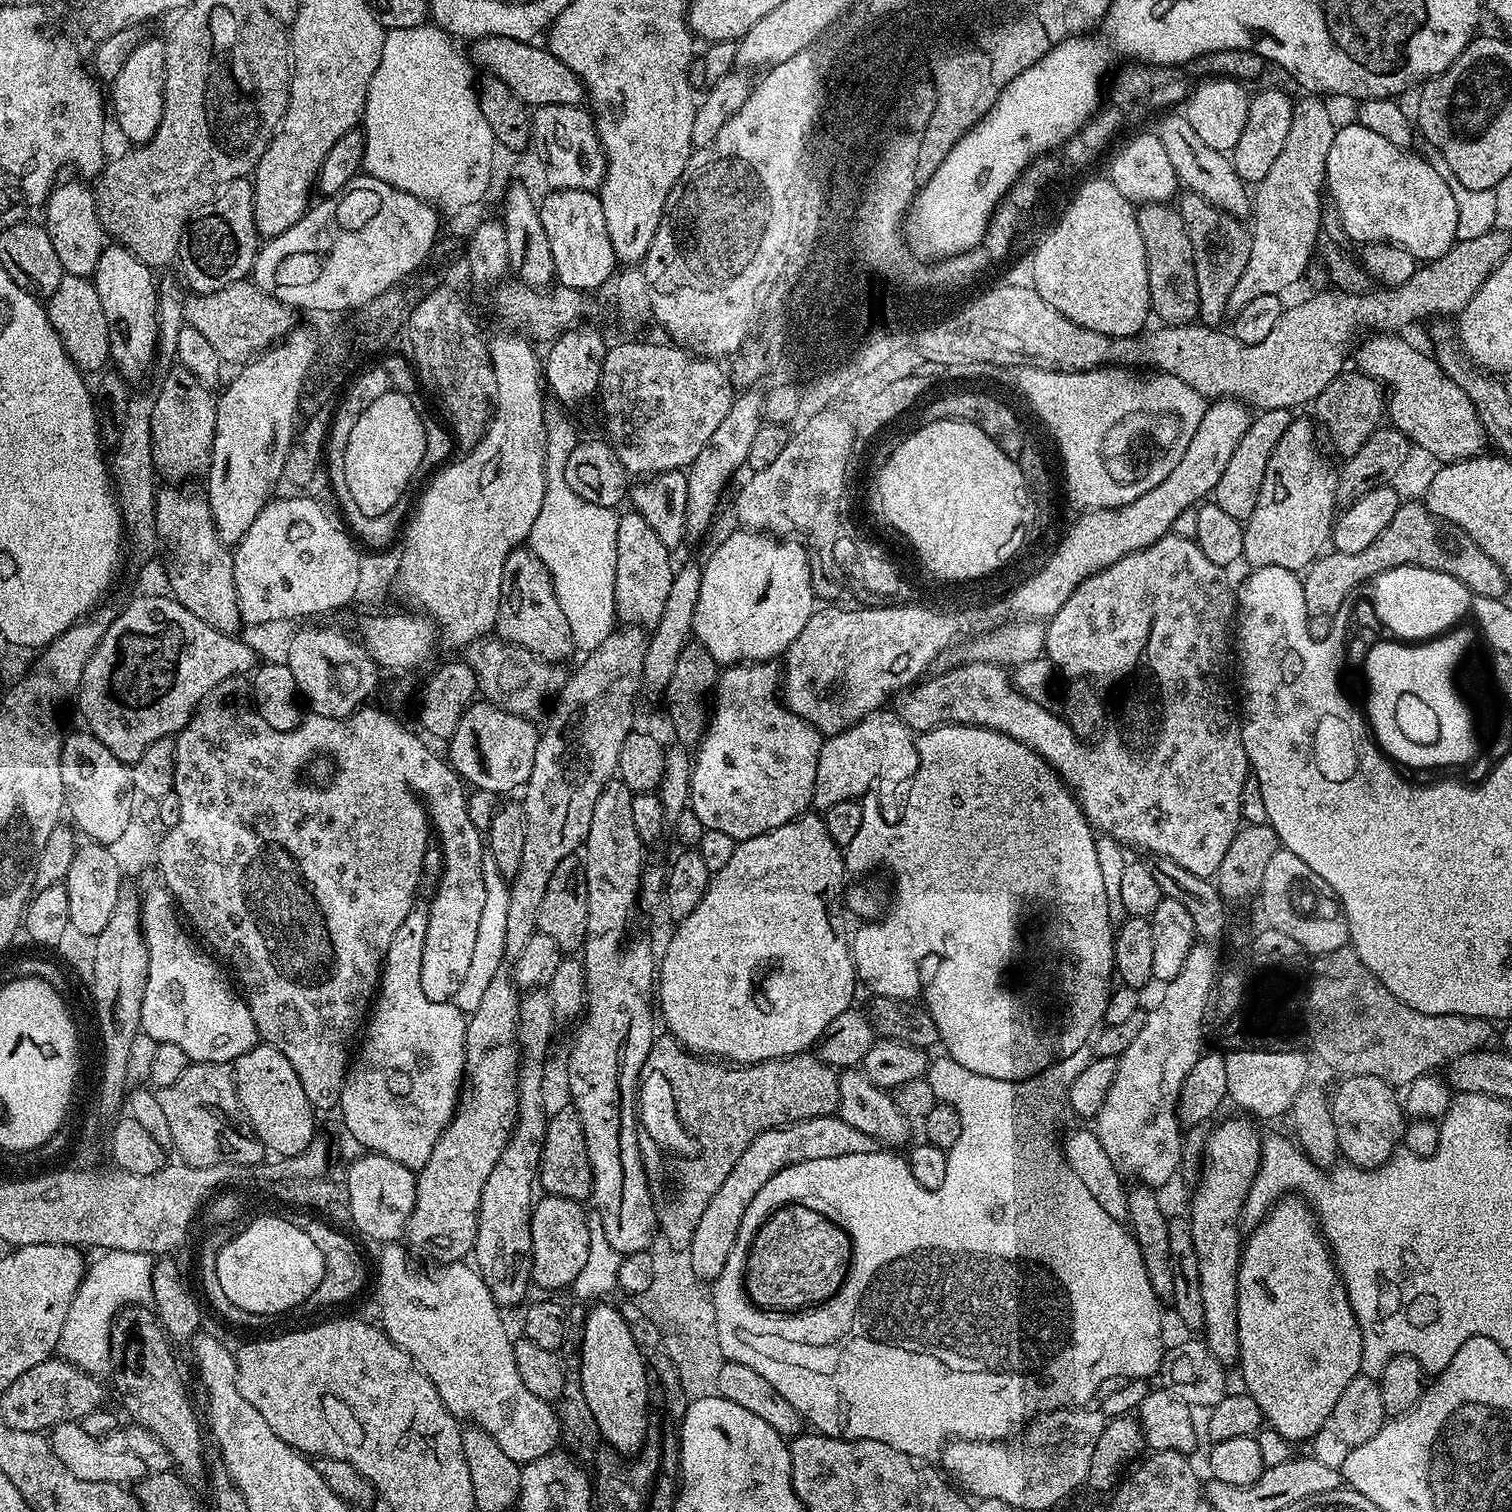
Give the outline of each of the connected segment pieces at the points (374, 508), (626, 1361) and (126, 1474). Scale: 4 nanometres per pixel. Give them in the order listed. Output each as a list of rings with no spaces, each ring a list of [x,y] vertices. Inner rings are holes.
[[[395,390],[382,394],[382,398],[377,398],[363,412],[362,418],[358,418],[350,434],[350,442],[346,442],[346,486],[350,489],[354,502],[362,509],[362,514],[377,516],[393,511],[399,505],[396,503],[403,498],[404,491],[411,486],[412,479],[418,476],[425,454],[426,430],[422,426],[420,411],[416,408],[416,400]]]
[[[596,1302],[588,1308],[580,1338],[580,1381],[588,1412],[598,1422],[600,1439],[609,1449],[635,1454],[644,1446],[648,1417],[648,1376],[644,1356],[626,1326],[626,1318],[614,1303]]]
[[[80,1422],[57,1424],[51,1429],[52,1453],[74,1474],[86,1482],[110,1482],[111,1484],[135,1485],[137,1480],[150,1474],[167,1472],[173,1467],[166,1447],[148,1429],[136,1423],[129,1423],[129,1428],[116,1428],[105,1436],[95,1436],[84,1429]]]

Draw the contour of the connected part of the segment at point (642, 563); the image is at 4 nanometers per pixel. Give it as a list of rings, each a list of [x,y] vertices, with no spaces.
[[[635,510],[619,513],[614,602],[621,621],[639,625],[645,630],[656,627],[662,618],[662,610],[666,610],[666,597],[670,595],[670,582],[674,575],[672,556],[673,553],[662,544],[642,514]]]

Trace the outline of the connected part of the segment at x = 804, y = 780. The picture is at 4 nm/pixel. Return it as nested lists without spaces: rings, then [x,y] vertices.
[[[741,662],[725,667],[716,680],[716,705],[711,705],[707,732],[694,752],[690,807],[704,828],[722,830],[737,842],[766,834],[805,815],[812,803],[822,737],[813,724],[791,712],[784,703],[781,680],[772,662]]]

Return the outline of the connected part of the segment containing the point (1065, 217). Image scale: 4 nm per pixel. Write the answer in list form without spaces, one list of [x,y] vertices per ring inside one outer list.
[[[1111,179],[1088,180],[1076,192],[1052,233],[1041,242],[1032,256],[1031,287],[1036,289],[1054,310],[1086,330],[1107,336],[1138,336],[1150,320],[1150,282],[1146,270],[1146,246],[1138,234],[1136,208],[1114,187]]]

